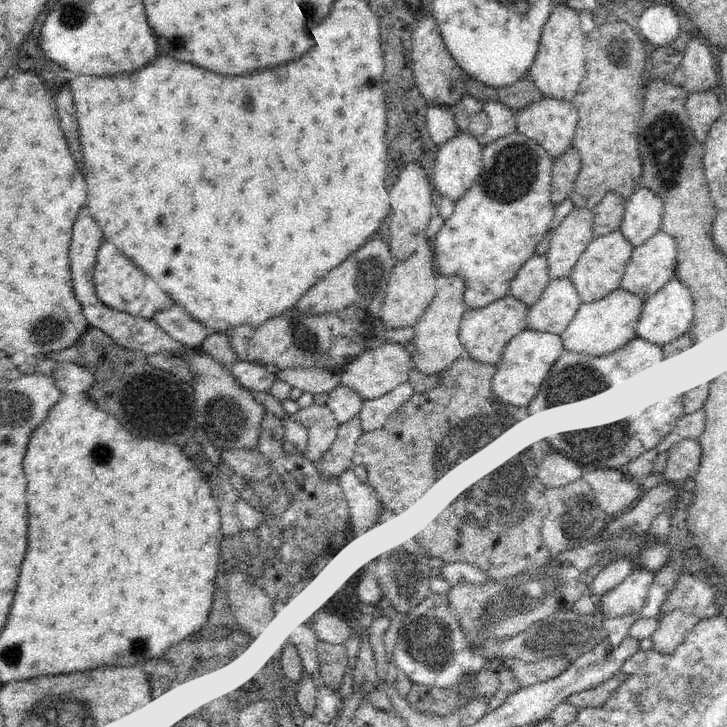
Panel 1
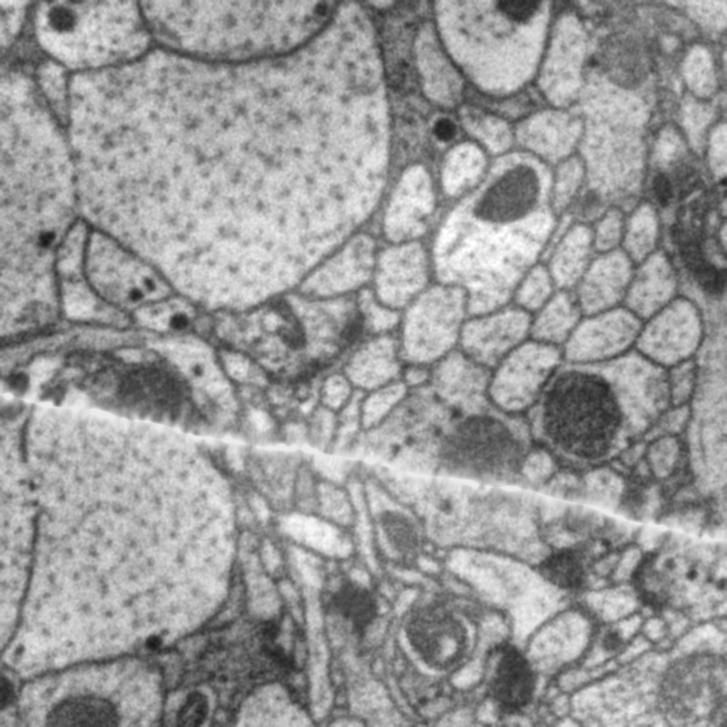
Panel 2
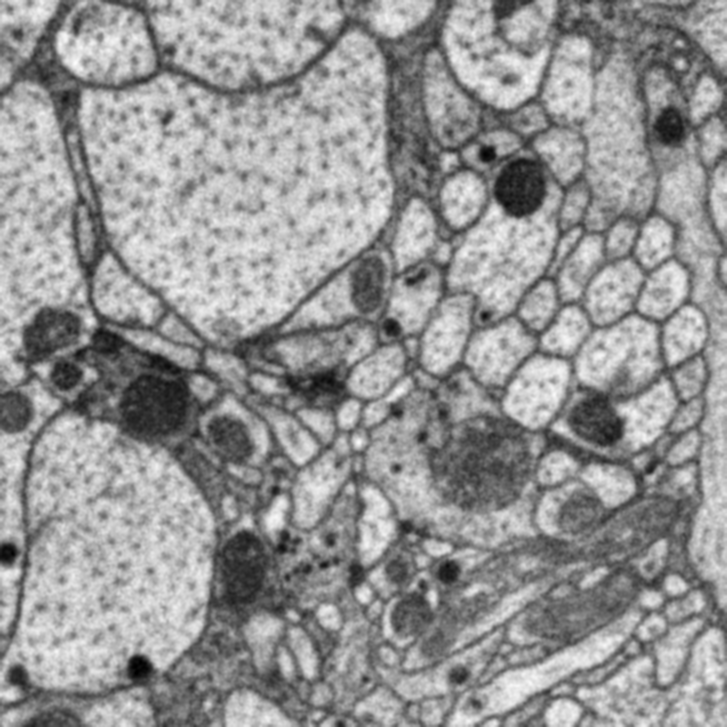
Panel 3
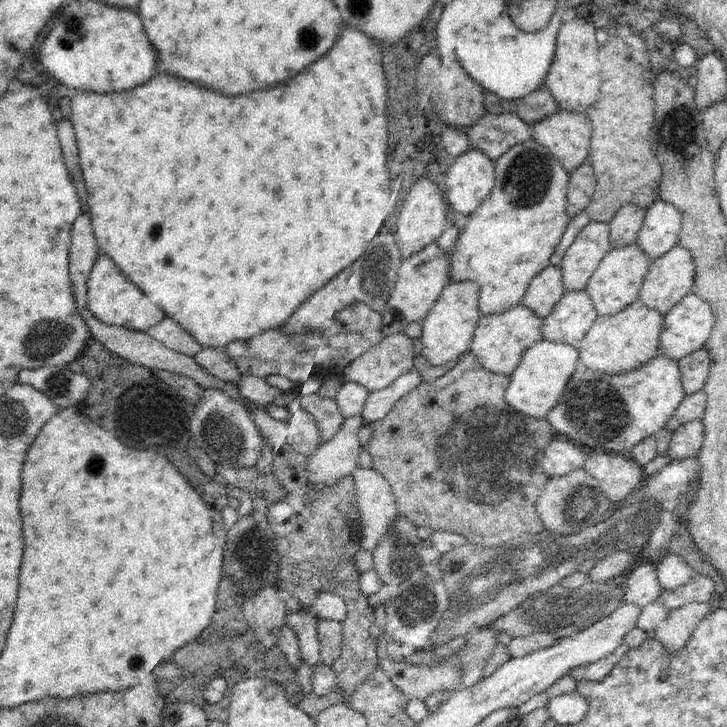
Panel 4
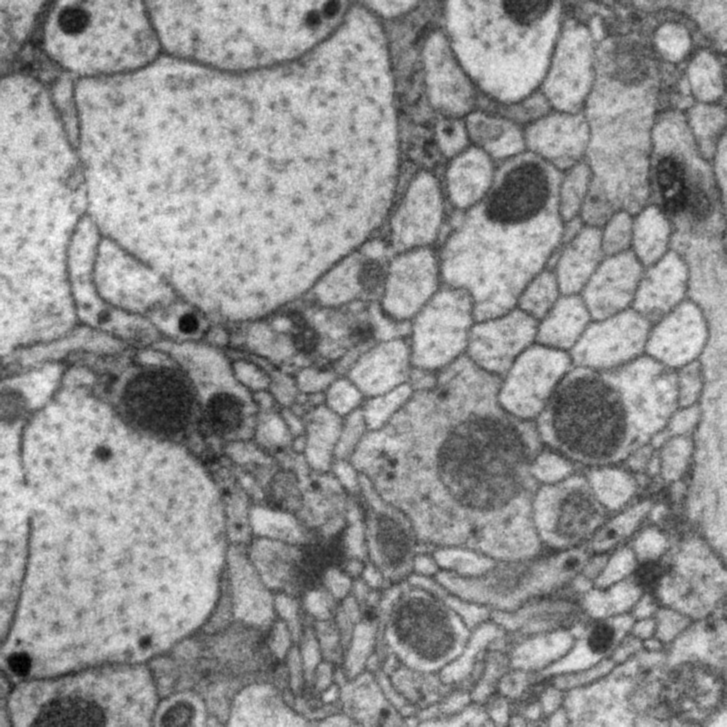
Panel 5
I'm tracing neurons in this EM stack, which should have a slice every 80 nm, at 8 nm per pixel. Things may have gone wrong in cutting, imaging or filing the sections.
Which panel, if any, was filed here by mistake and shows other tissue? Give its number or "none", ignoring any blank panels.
none

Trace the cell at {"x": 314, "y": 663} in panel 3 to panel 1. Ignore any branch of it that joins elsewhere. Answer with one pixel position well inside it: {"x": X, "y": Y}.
{"x": 305, "y": 640}

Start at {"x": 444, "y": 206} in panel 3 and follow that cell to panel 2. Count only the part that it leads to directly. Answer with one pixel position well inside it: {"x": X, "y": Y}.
{"x": 462, "y": 169}

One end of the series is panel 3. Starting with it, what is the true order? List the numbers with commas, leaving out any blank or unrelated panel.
3, 4, 1, 5, 2

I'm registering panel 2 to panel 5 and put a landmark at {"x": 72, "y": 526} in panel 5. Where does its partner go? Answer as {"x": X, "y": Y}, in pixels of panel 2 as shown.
{"x": 79, "y": 528}

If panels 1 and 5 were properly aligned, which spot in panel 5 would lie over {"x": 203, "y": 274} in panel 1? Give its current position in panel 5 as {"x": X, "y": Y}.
{"x": 204, "y": 274}

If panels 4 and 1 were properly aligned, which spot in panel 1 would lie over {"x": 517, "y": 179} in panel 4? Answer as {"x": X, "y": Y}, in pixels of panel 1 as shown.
{"x": 502, "y": 171}

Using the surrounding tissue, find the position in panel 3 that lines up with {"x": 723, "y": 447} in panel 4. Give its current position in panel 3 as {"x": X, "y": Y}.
{"x": 718, "y": 456}

